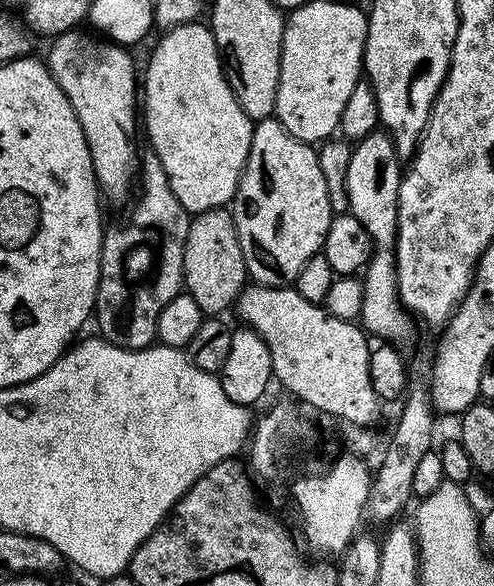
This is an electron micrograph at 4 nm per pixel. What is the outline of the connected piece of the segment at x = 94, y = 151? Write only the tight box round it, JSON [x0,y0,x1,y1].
[48,32,140,197]

